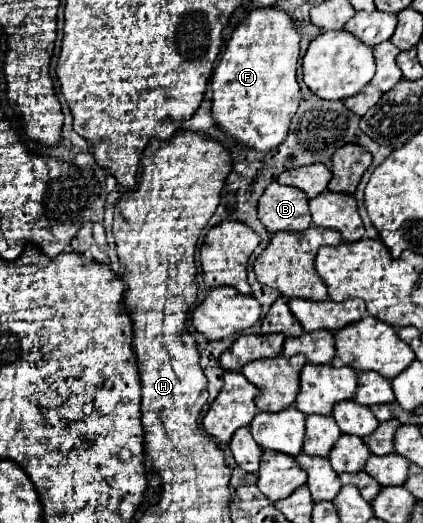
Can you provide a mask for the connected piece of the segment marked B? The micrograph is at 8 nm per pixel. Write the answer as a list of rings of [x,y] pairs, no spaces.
[[[271,182],[257,204],[259,220],[267,232],[303,232],[311,224],[305,192]]]

